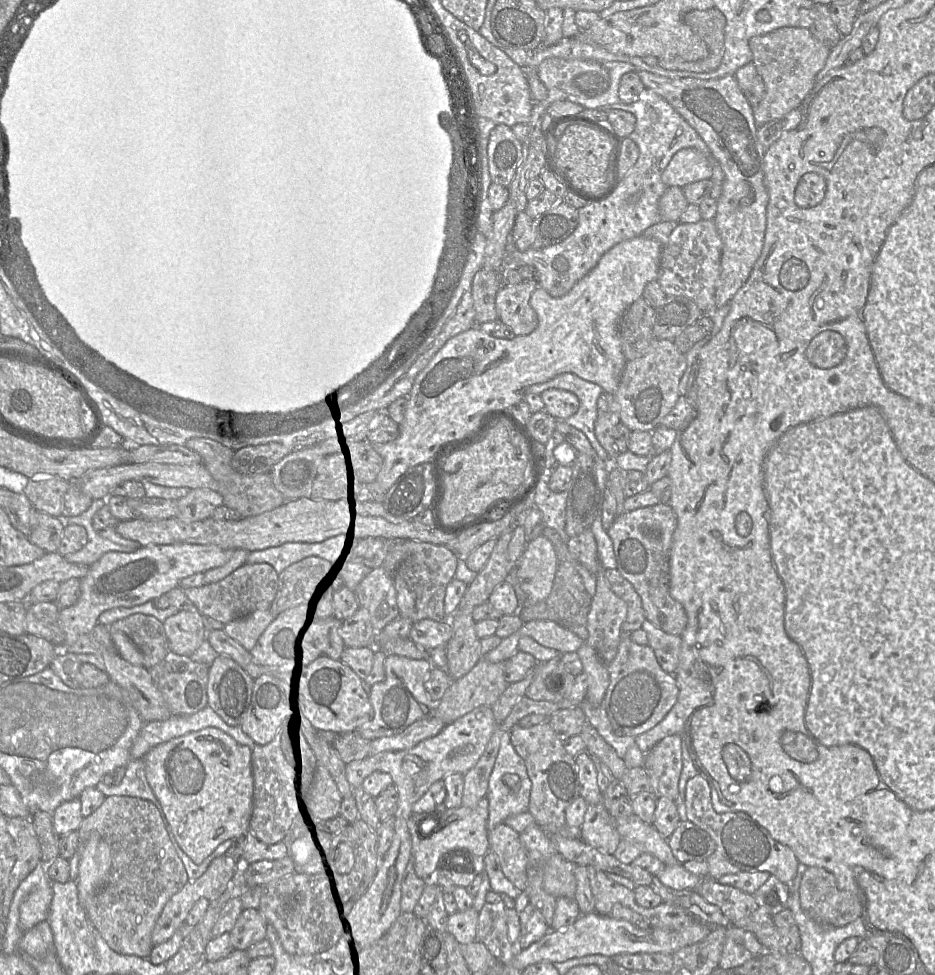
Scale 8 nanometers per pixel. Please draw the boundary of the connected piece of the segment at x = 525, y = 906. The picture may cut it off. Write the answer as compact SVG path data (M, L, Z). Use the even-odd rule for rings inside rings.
M522 902L518 907L520 934L517 949L524 949L540 940L549 930L541 912L530 902Z

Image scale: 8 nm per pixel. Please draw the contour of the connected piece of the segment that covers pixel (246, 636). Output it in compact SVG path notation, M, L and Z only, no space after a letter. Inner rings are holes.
M257 610L222 626L224 633L250 652L260 635L274 620L270 610Z

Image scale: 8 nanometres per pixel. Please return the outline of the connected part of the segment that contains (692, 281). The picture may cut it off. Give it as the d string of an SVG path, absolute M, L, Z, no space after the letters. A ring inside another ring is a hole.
M713 220L679 223L662 248L657 281L668 296L693 300L703 314L715 309L715 292L721 273L722 240Z

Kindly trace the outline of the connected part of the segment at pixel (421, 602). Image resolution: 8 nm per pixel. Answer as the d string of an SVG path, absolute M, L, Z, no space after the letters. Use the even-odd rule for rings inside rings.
M407 540L407 558L393 574L399 613L413 623L431 619L447 620L444 599L448 584L455 578L458 556L446 545Z

